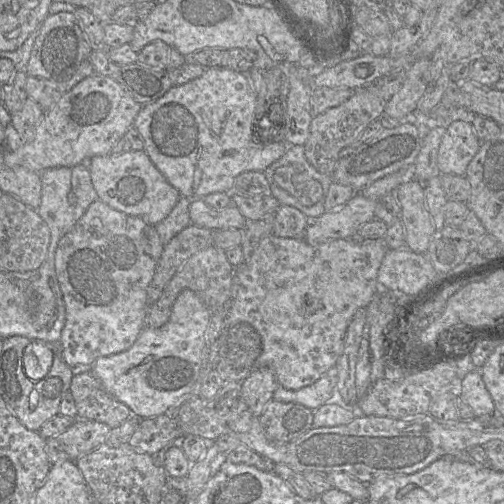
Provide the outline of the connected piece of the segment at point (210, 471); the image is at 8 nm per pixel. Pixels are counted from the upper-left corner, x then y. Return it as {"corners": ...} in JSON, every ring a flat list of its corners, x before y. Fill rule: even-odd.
{"corners":[[215,442,209,443,204,457,192,463,186,477,169,478,169,489,175,488,185,499,195,497,202,491,221,465,228,461,227,454,222,453]]}

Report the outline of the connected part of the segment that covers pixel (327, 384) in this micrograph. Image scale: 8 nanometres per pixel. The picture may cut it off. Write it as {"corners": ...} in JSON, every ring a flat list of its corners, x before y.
{"corners":[[334,366,316,382,301,389,289,390,279,385,274,392,274,399,281,402,299,403,312,410,316,410,326,403,331,403,336,383,337,375]]}

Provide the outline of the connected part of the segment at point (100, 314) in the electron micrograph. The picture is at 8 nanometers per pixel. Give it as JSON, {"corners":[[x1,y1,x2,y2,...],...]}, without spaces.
{"corners":[[100,200,88,206,83,216,58,242,54,254,55,274,65,304,65,324,58,342,66,364,88,371,98,358,121,353,146,327,148,287,163,252,155,226,138,216,115,210]]}

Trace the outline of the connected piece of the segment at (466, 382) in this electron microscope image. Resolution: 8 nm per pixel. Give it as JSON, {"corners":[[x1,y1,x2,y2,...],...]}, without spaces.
{"corners":[[478,369,467,373,462,378,461,398,471,406,476,416,496,413,494,401]]}

